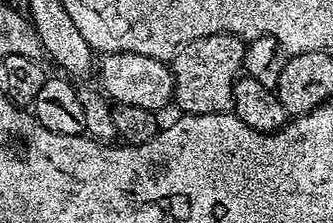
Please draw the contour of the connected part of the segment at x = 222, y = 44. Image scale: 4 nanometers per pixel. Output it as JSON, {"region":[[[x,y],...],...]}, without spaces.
{"region":[[[222,32],[216,36],[206,36],[205,38],[197,38],[193,42],[189,42],[185,47],[180,48],[178,52],[175,53],[173,59],[170,61],[169,67],[171,70],[171,78],[175,83],[175,95],[173,97],[174,107],[179,107],[178,110],[183,114],[190,114],[196,116],[197,114],[213,114],[214,112],[229,112],[234,109],[235,103],[233,102],[233,86],[235,81],[239,79],[241,73],[243,72],[243,49],[245,47],[244,41],[240,37],[231,35],[230,32]]]}

